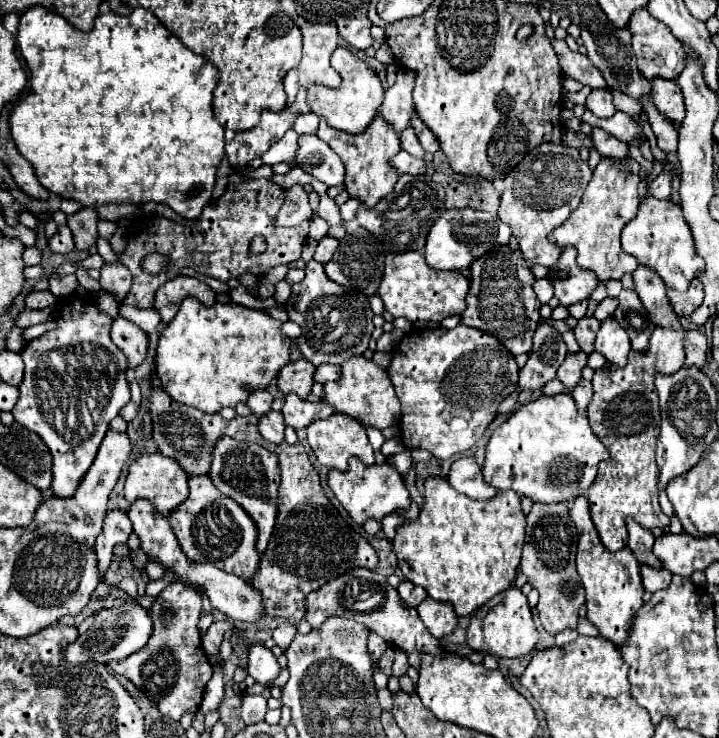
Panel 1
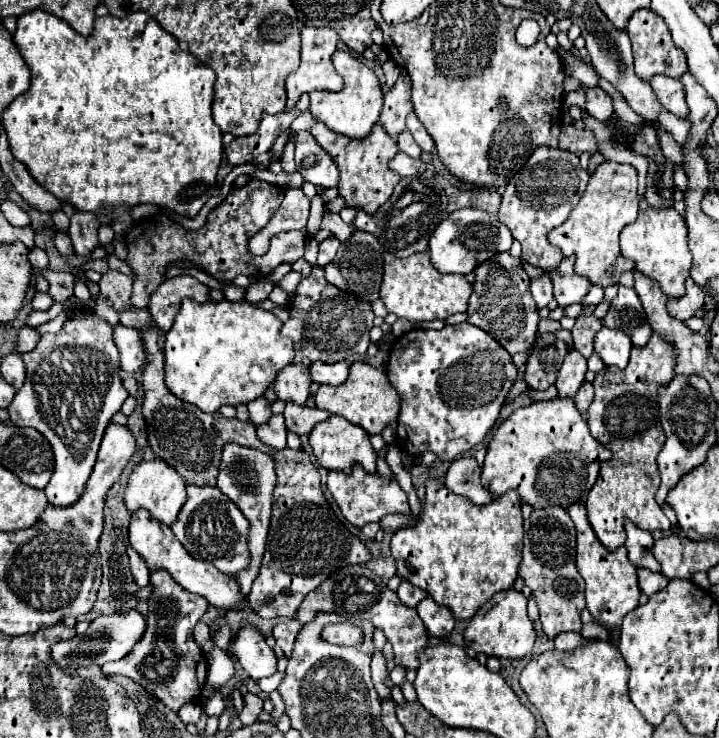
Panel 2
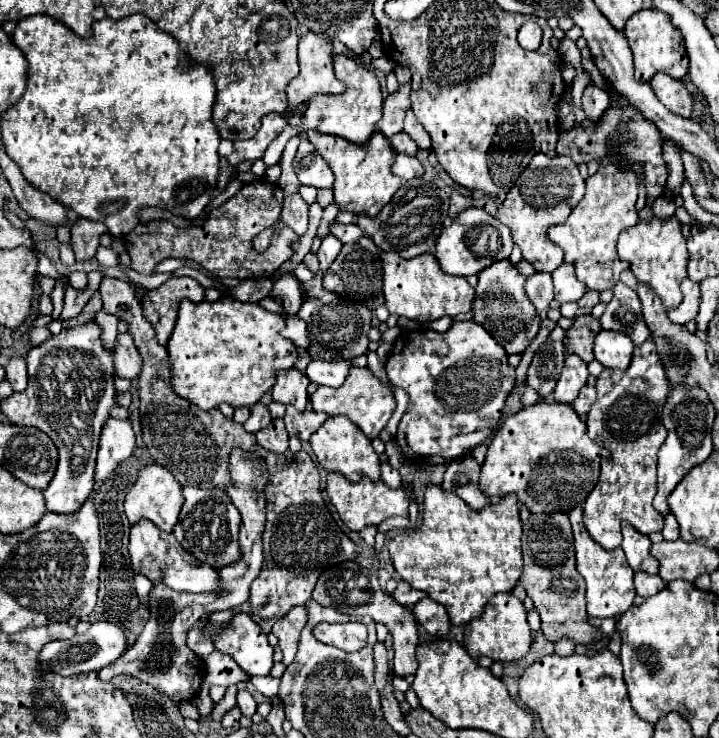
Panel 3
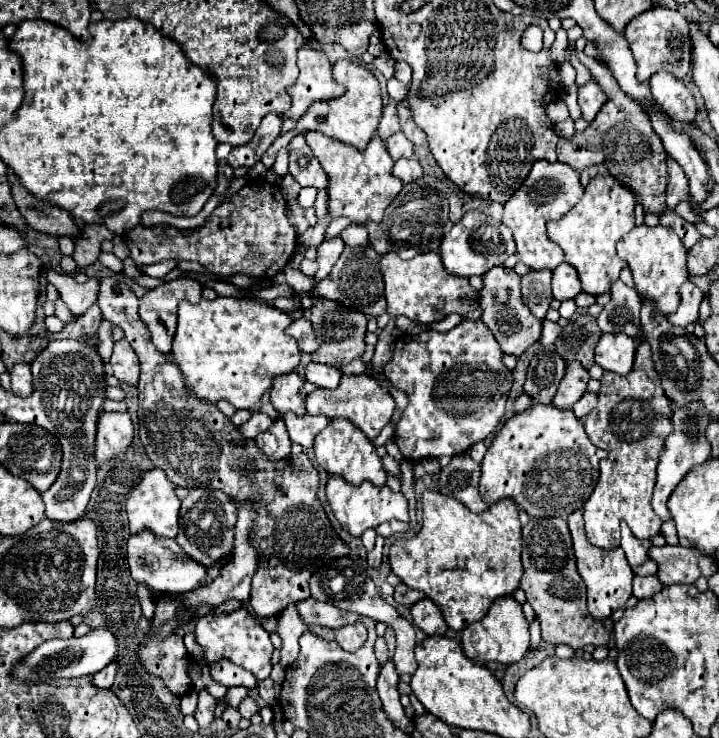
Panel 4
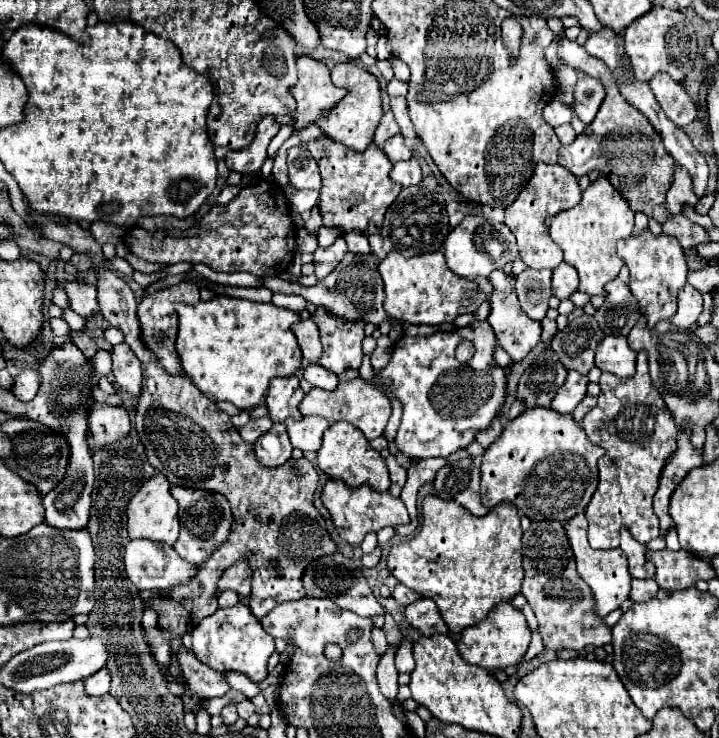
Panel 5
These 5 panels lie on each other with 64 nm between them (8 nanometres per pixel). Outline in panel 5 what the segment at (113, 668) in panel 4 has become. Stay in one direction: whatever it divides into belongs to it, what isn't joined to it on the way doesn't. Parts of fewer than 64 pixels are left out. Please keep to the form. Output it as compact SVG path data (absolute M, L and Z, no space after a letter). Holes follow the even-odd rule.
M102 668L100 672L96 672L94 676L90 676L84 684L86 684L86 692L90 696L98 696L98 694L106 694L110 690L110 672L108 668Z

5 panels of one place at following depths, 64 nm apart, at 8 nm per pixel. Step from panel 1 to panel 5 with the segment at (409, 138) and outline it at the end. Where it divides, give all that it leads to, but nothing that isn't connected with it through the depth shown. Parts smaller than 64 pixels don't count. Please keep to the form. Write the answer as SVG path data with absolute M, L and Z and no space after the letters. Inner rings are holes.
M396 134L390 140L386 140L384 144L384 152L392 162L400 162L400 160L408 160L412 158L412 150L404 144L404 136Z

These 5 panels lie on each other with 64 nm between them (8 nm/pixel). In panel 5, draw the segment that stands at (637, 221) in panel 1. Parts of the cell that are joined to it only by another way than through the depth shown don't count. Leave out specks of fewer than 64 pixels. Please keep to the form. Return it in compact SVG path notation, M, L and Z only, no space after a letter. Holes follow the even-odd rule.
M650 230L640 234L632 234L626 240L618 242L618 256L626 262L630 270L630 290L640 304L640 312L646 314L648 326L656 326L658 320L668 320L676 314L678 290L686 284L686 256L682 246L674 236L658 234L654 236Z

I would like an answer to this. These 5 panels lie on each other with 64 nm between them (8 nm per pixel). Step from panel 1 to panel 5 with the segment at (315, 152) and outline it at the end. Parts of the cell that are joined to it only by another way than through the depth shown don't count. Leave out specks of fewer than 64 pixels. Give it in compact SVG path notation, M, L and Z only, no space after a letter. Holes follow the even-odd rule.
M294 146L288 150L288 176L290 176L290 182L300 190L322 188L322 176L320 176L318 164L310 156L310 152L302 146Z

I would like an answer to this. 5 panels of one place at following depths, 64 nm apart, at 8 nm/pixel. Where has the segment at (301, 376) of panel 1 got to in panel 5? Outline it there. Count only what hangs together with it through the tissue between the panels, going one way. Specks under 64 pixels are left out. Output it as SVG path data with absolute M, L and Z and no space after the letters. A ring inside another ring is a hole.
M298 376L274 378L266 396L266 406L270 412L268 416L274 422L284 422L288 416L300 420L302 414L298 410L298 404L302 398L304 398L304 392L300 388Z

